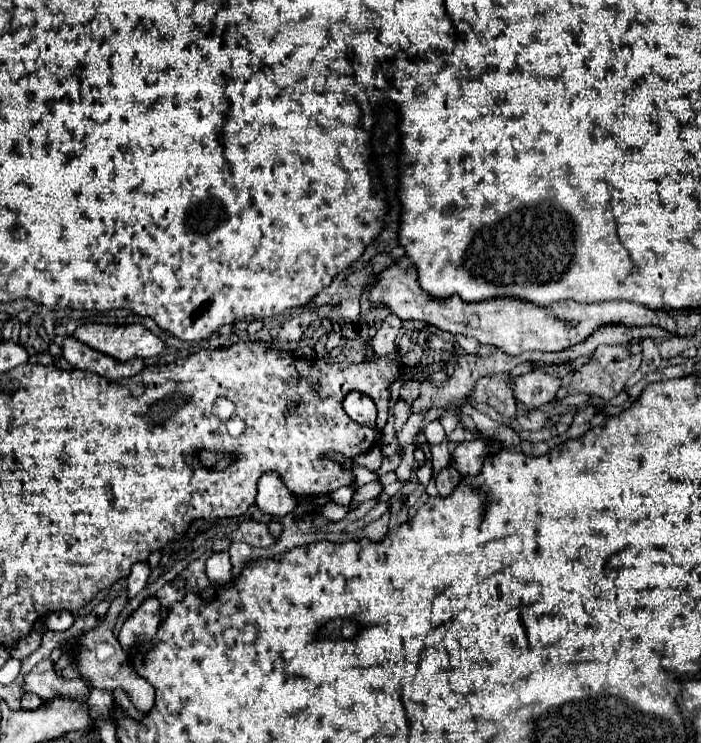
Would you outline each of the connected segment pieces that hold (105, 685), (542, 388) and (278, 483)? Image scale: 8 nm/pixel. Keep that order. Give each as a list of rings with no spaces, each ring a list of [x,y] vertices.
[[[122,591],[122,593],[112,601],[112,605],[110,605],[110,609],[108,609],[108,613],[106,613],[102,625],[98,625],[98,627],[92,629],[92,631],[84,631],[84,633],[80,633],[78,637],[66,639],[64,645],[62,645],[62,649],[64,649],[64,651],[70,651],[70,655],[72,655],[72,659],[74,659],[74,661],[72,661],[74,667],[78,669],[80,677],[82,677],[92,689],[114,691],[114,689],[122,687],[124,691],[130,693],[130,699],[132,699],[134,707],[136,707],[138,711],[142,711],[142,713],[148,713],[148,711],[152,709],[152,705],[154,705],[154,687],[152,687],[148,681],[144,681],[142,677],[138,677],[138,675],[130,669],[128,657],[126,657],[126,653],[122,651],[122,647],[120,647],[116,635],[112,633],[114,623],[118,621],[120,611],[124,609],[126,601],[128,601],[128,591]]]
[[[538,369],[530,371],[526,375],[520,375],[512,381],[514,399],[530,409],[550,403],[556,395],[558,387],[560,387],[560,379],[554,379]]]
[[[266,473],[258,483],[256,505],[260,507],[262,513],[282,517],[296,507],[296,499],[294,495],[290,495],[290,491],[286,491],[280,475]]]

